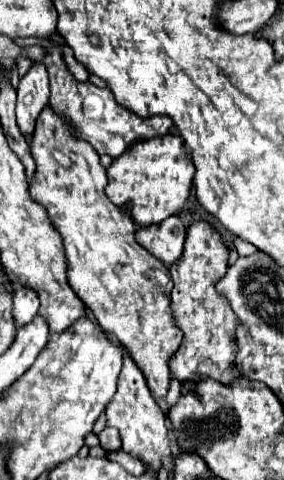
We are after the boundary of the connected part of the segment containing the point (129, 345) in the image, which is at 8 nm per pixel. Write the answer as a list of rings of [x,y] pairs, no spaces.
[[[45,107],[43,115],[39,115],[39,123],[35,127],[35,135],[31,137],[29,145],[37,165],[35,179],[31,181],[29,193],[39,205],[47,209],[53,227],[63,237],[65,255],[69,263],[67,279],[71,289],[91,309],[93,317],[103,327],[103,331],[113,339],[117,339],[127,349],[127,353],[133,357],[137,367],[143,371],[153,397],[157,401],[163,399],[169,391],[169,381],[171,381],[169,359],[183,341],[183,333],[175,327],[171,315],[169,293],[173,288],[173,282],[168,268],[151,253],[147,253],[143,247],[139,247],[139,243],[135,241],[137,227],[131,221],[127,209],[115,207],[107,199],[105,195],[107,175],[99,163],[99,155],[91,151],[89,143],[79,143],[79,139],[71,139],[71,135],[67,135],[67,127],[63,127],[63,119],[55,119],[49,107]]]

